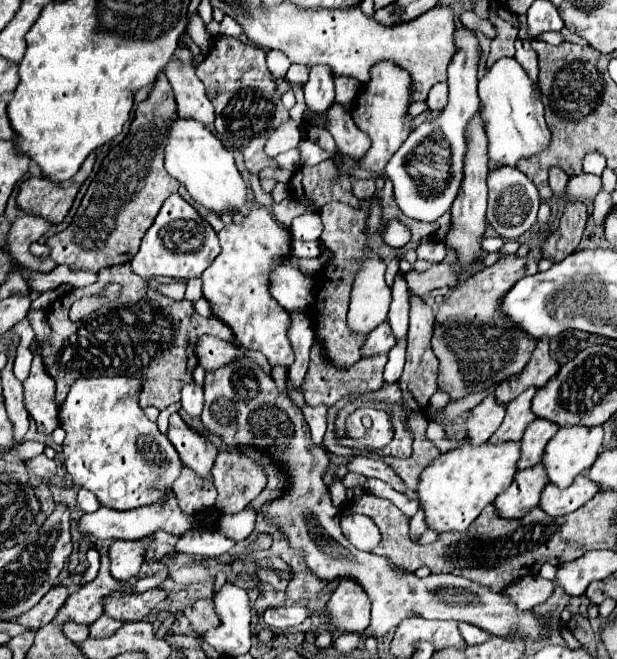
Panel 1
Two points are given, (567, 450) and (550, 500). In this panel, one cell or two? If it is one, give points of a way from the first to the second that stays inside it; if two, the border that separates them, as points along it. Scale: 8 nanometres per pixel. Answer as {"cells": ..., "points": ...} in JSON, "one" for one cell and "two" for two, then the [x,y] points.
{"cells":"two","points":[[549,483],[555,484],[556,486],[558,486],[558,488],[569,488],[573,484],[574,478],[576,478],[576,476],[585,473]]}

